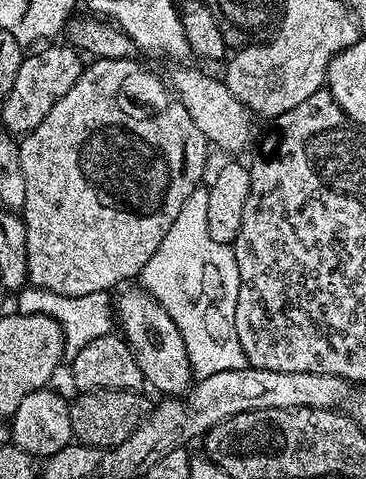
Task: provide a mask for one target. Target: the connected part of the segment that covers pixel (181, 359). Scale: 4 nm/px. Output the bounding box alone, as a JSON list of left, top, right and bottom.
[115,288,195,397]

